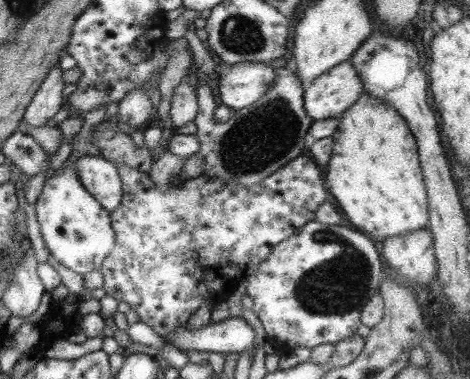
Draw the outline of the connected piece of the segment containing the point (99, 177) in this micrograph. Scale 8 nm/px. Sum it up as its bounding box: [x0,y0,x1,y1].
[73,155,121,213]

